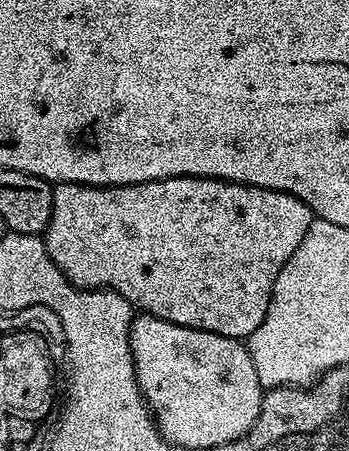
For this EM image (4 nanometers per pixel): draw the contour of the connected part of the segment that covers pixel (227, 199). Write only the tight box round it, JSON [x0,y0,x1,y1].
[45,176,313,340]

